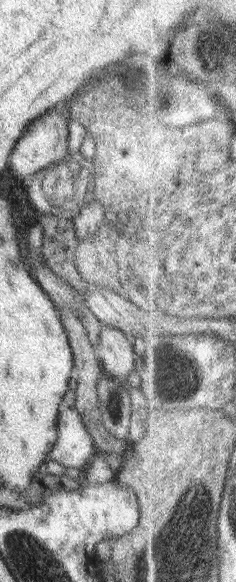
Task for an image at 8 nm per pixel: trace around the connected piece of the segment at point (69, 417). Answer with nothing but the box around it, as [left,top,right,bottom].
[48,408,95,471]

